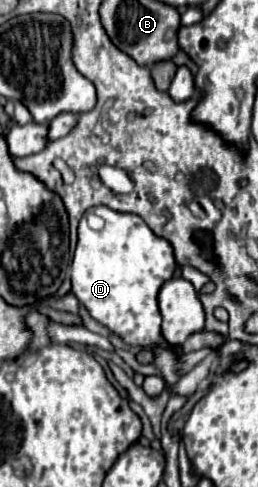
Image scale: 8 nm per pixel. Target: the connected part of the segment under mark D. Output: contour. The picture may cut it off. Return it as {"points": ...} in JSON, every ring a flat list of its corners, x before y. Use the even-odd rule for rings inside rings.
{"points":[[103,205,84,213,71,263,71,293,95,321,121,337,127,345,169,347,161,333,157,295,161,285,175,275,175,269,177,263,171,243,157,237,141,217,119,213]]}

